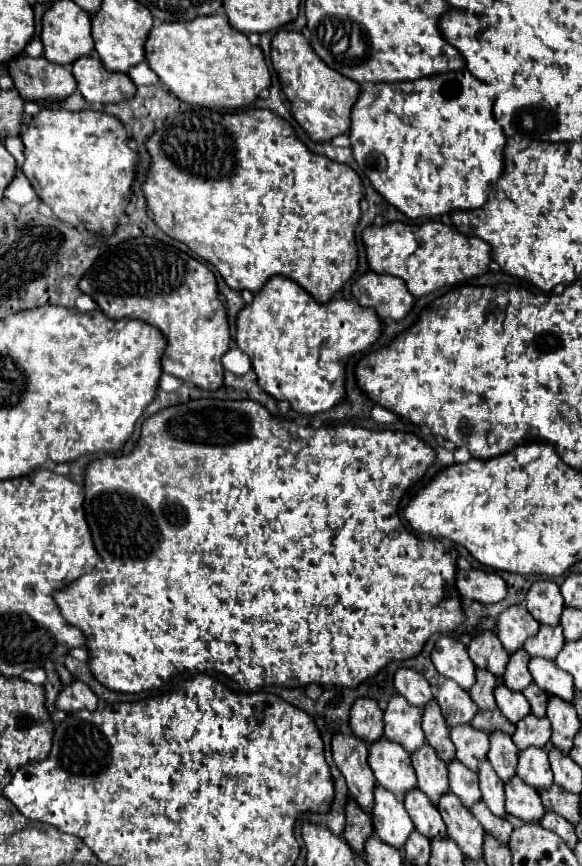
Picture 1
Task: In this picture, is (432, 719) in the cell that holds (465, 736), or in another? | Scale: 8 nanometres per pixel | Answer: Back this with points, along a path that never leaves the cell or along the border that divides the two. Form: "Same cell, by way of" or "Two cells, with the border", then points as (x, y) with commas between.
Two cells, with the border (450, 729), (451, 741), (453, 741), (453, 745), (455, 745), (456, 749), (456, 760)

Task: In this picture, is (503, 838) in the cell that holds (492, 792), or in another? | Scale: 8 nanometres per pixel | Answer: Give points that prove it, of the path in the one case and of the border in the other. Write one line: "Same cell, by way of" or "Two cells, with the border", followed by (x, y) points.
Two cells, with the border (482, 802), (484, 802), (484, 804), (487, 804), (487, 807), (497, 817), (503, 819), (507, 818)

